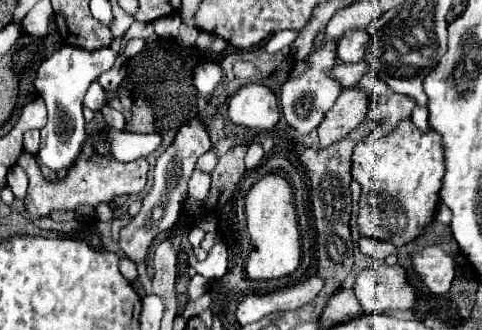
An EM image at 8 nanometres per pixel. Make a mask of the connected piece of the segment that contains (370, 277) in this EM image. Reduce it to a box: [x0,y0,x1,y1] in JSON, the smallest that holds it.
[355,264,415,314]

